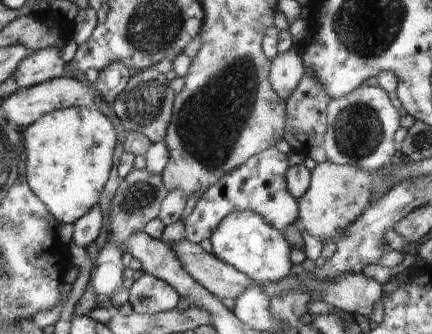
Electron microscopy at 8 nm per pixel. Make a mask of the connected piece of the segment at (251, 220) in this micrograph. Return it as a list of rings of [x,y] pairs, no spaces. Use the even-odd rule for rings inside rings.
[[[248,210],[231,212],[218,230],[211,236],[213,253],[226,264],[243,272],[256,282],[278,282],[286,279],[292,270],[290,262],[291,247],[284,238],[284,234],[266,224],[258,214]]]

